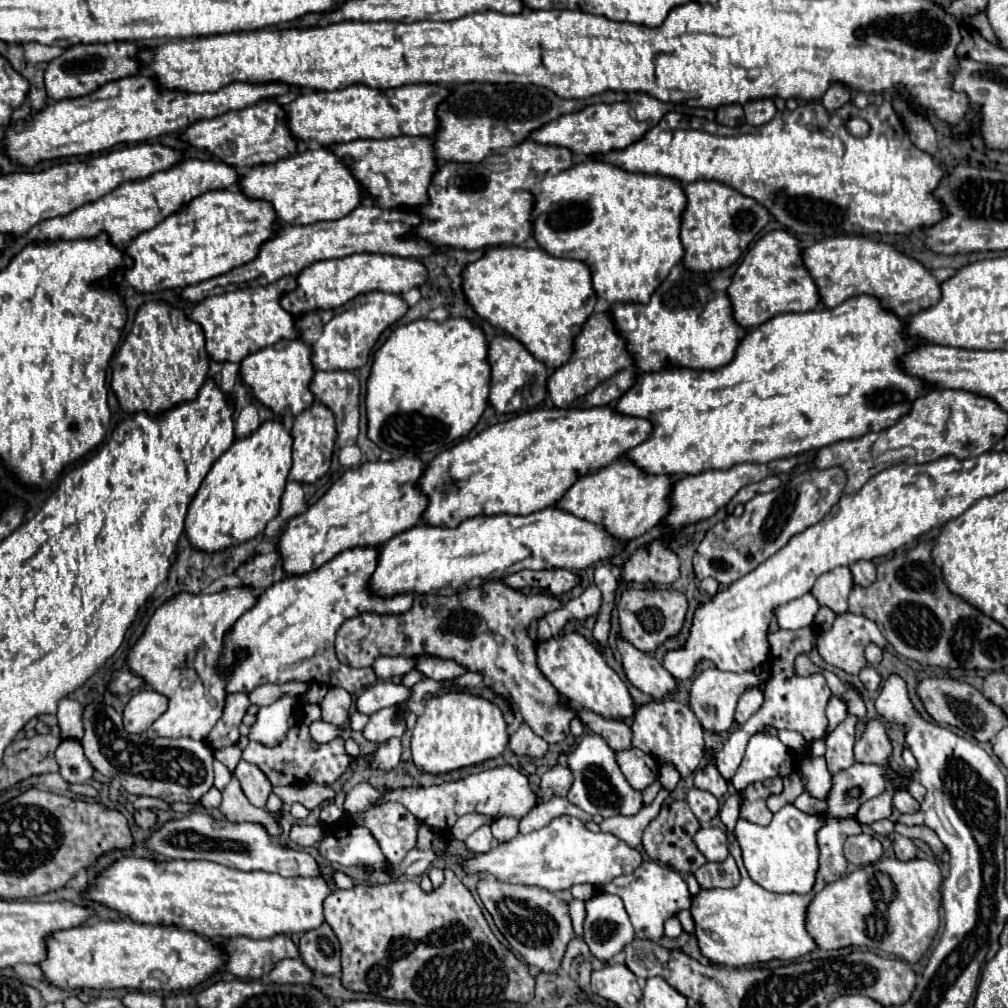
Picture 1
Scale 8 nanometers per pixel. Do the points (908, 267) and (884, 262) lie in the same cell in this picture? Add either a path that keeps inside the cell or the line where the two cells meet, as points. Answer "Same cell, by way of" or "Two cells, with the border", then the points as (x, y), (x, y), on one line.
Same cell, by way of (893, 255), (887, 251)

